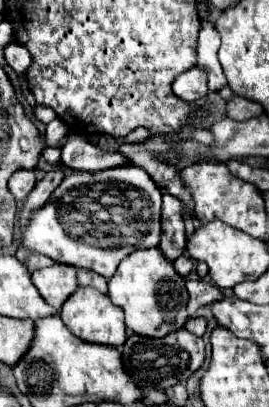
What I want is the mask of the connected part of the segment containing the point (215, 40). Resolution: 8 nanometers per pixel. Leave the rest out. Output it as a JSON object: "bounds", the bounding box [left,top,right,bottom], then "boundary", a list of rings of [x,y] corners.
{"bounds":[196,21,226,90],"boundary":[[[208,21],[201,22],[201,29],[198,38],[196,66],[204,68],[208,76],[208,88],[218,90],[226,84],[224,72],[218,62],[218,48],[220,48],[220,36],[214,25]]]}

